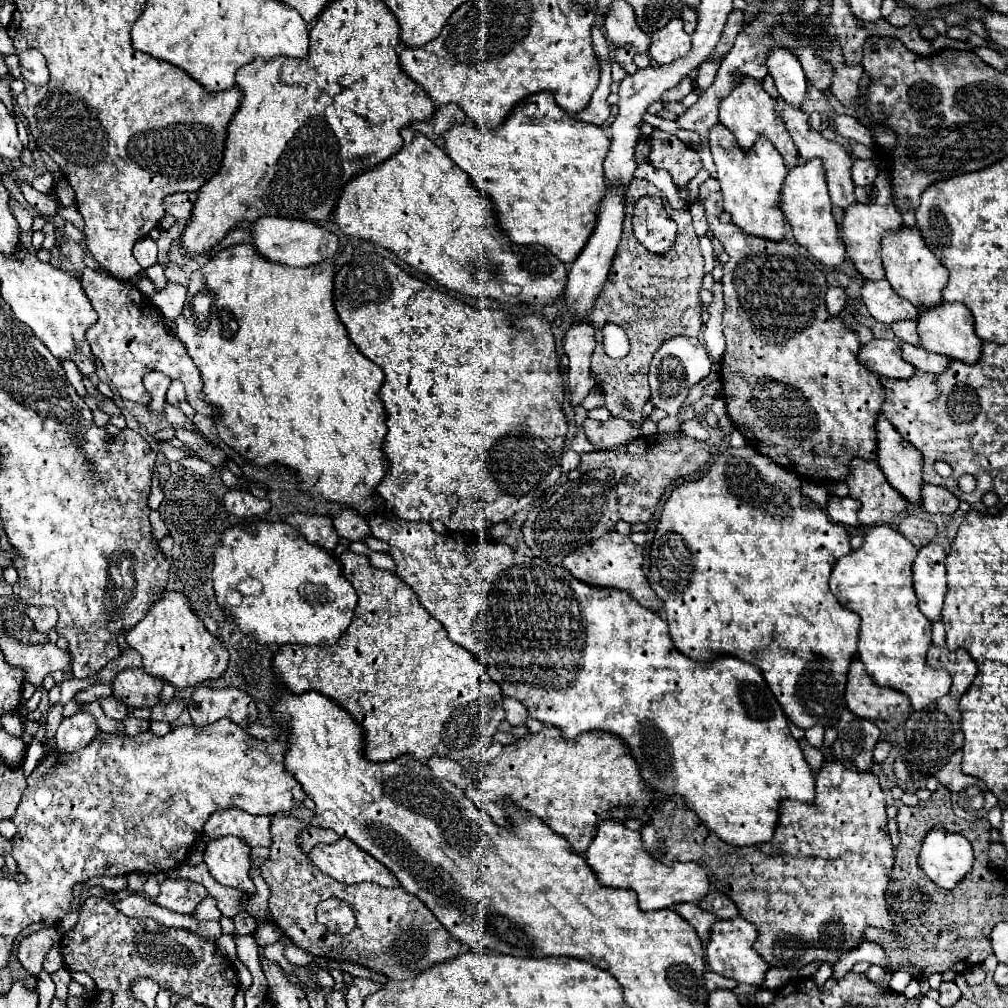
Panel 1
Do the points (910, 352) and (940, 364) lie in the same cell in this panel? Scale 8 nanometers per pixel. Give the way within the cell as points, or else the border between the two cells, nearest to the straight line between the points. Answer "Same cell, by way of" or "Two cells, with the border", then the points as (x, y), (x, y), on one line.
Same cell, by way of (931, 365)

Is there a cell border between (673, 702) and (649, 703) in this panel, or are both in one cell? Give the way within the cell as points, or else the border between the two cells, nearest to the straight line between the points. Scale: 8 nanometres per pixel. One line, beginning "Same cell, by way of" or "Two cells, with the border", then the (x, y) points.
Same cell, by way of (650, 715), (643, 708)

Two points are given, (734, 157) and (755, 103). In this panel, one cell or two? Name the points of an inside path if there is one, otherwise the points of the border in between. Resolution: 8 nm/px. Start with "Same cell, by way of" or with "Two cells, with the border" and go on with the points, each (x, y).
Two cells, with the border (719, 122), (729, 129), (730, 132), (733, 132), (737, 145), (744, 152), (753, 150), (760, 136), (765, 136), (766, 140), (769, 140), (770, 143)

